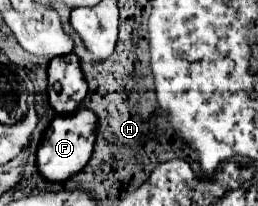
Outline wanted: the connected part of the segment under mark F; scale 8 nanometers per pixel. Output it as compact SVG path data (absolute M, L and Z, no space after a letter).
M79 108L69 116L57 116L49 124L49 130L45 130L45 138L41 140L37 150L37 170L45 180L65 182L83 170L83 166L87 164L93 152L95 122L97 122L97 116L93 112L89 112L87 108Z

